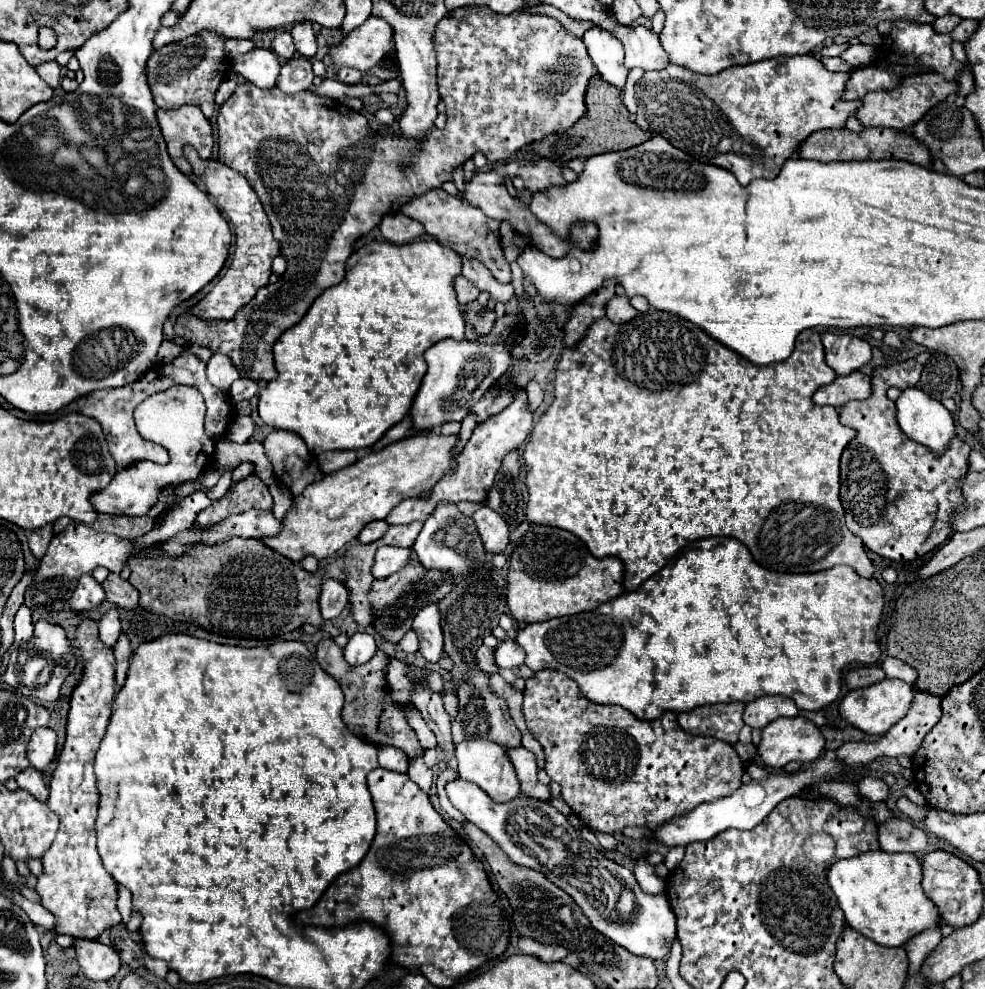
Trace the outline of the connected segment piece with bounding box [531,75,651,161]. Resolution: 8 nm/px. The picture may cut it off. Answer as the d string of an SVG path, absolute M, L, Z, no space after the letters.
M595 75L589 81L587 87L587 95L585 95L585 103L587 103L587 113L583 119L579 119L571 129L563 131L563 133L555 133L549 135L537 143L531 145L533 153L537 153L539 157L545 159L561 159L561 161L571 161L575 157L593 157L599 153L609 153L609 151L623 151L623 149L631 149L637 147L639 143L645 143L651 133L639 129L631 117L629 111L625 109L623 101L621 101L621 91L617 91L613 85L605 83L599 75Z

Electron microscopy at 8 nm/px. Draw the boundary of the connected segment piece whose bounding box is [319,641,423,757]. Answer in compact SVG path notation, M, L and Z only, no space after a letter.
M329 641L329 661L319 661L321 669L325 673L329 673L343 689L345 695L345 705L341 711L341 717L345 721L345 725L359 737L363 737L365 741L381 747L381 745L393 745L403 749L409 757L415 755L423 755L423 749L419 745L419 739L415 735L415 731L407 725L405 719L405 707L399 707L397 703L393 703L391 693L387 689L387 681L383 677L383 669L387 665L387 655L385 651L377 651L375 657L363 665L351 667L347 665L347 661L343 659L343 649L339 645L335 645L333 641Z

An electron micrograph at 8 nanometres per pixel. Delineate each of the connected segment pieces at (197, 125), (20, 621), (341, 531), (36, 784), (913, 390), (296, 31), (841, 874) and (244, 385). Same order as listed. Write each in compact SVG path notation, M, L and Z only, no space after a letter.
M183 105L171 111L159 109L157 119L159 119L159 125L161 125L173 163L179 167L179 171L191 177L193 171L187 159L183 157L183 147L193 145L201 159L209 159L213 151L211 123L205 119L201 109L193 105Z
M21 605L15 615L15 643L23 645L33 635L33 621L31 621L31 609L27 605Z
M431 431L391 443L345 469L327 473L293 499L291 509L281 521L283 529L275 537L261 537L261 541L279 555L289 557L293 563L299 563L307 555L313 555L319 561L331 557L353 541L367 523L385 519L399 501L419 497L423 491L431 489L455 463L455 455L451 455L455 443L457 435L445 437Z
M27 767L25 771L21 771L17 775L17 785L19 785L19 789L29 791L39 801L47 801L47 797L49 797L49 789L45 787L45 781L35 767Z
M909 387L901 391L895 405L899 427L909 439L929 447L935 453L945 451L955 435L955 423L951 413L939 401L927 397L917 387Z
M303 21L303 23L293 25L291 37L293 37L293 43L295 43L297 51L299 51L303 57L307 57L307 59L315 57L315 53L317 53L317 41L315 41L315 33L313 33L311 23Z
M871 851L851 859L841 859L829 867L829 885L837 895L847 925L883 947L903 947L911 937L937 927L941 913L923 893L921 863L913 853Z
M237 379L231 389L229 389L229 395L235 403L243 401L243 399L251 399L255 393L259 391L259 385L257 381L251 381L251 379Z

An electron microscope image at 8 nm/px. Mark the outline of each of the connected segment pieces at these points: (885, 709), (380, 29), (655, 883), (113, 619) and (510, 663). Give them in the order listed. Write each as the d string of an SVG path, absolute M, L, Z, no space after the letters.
M885 679L871 687L849 691L843 697L843 701L839 703L839 709L841 709L839 713L849 725L853 725L869 735L885 735L899 719L903 719L907 715L911 701L913 701L913 689L907 683L903 683L899 679Z
M369 17L359 29L343 39L341 45L329 47L335 67L353 67L369 71L385 55L393 51L393 29L379 17Z
M641 855L641 857L635 861L633 875L635 875L635 879L639 881L639 885L641 885L641 889L643 889L645 893L657 895L657 893L663 893L663 891L665 891L665 883L655 875L653 865L647 861L647 855Z
M111 609L101 621L99 621L99 637L107 647L115 647L117 639L121 633L121 625L119 625L119 613L117 609Z
M503 639L503 641L495 647L495 659L497 659L497 665L499 665L499 667L513 669L513 667L523 665L525 653L523 653L523 647L517 645L515 639Z

